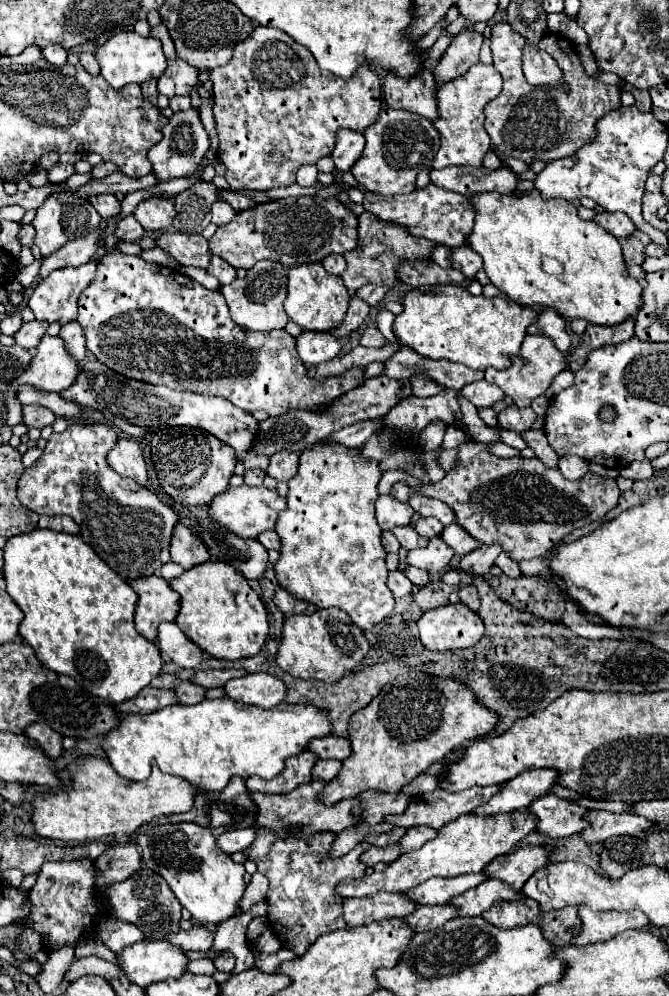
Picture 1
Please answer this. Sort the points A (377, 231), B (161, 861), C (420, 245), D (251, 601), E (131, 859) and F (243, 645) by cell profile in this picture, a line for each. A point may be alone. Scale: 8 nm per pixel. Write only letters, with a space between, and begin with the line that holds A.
A C
B
D F
E

